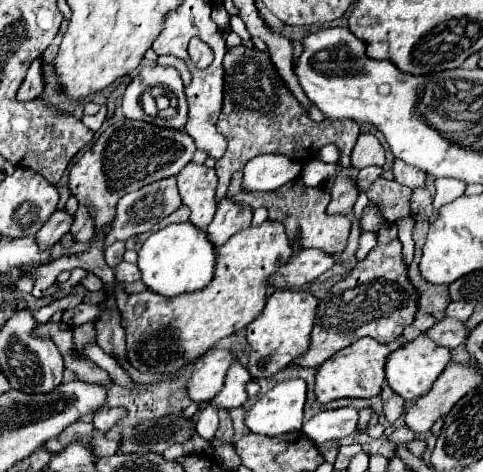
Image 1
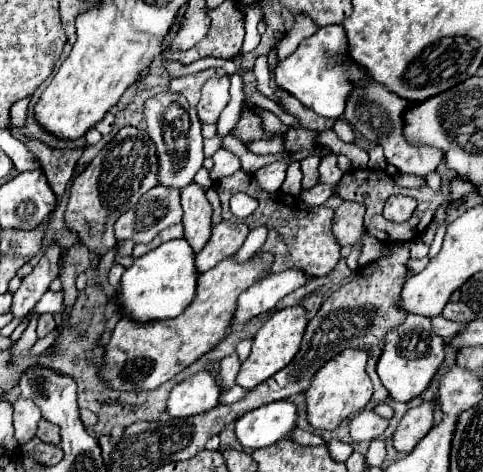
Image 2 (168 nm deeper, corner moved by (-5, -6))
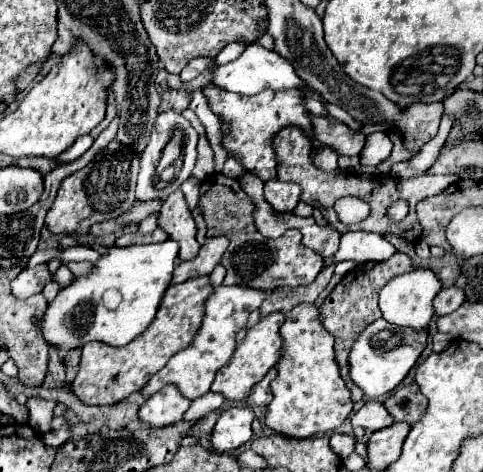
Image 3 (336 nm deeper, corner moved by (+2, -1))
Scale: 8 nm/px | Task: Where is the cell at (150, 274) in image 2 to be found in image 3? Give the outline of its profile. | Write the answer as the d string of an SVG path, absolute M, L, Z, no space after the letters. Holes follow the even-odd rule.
M168 239L154 245L110 247L94 269L84 277L74 277L68 287L62 287L54 301L48 303L42 317L34 317L44 341L58 351L82 349L90 341L100 341L112 347L128 345L154 319L160 299L170 285L178 245Z

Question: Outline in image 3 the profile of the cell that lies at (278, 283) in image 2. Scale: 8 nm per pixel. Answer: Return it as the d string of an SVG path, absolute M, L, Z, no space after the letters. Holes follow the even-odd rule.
M224 285L216 287L214 293L204 301L204 321L202 321L200 329L198 329L198 333L194 335L194 341L186 349L176 353L164 365L164 369L160 369L140 389L140 395L146 399L146 397L154 395L156 391L160 391L168 383L176 385L178 391L190 401L206 395L210 391L210 385L212 385L214 375L218 373L218 369L224 367L228 363L228 359L232 357L232 353L236 349L238 331L246 327L248 315L262 305L264 297L266 297L266 293L250 289L250 287L224 287Z

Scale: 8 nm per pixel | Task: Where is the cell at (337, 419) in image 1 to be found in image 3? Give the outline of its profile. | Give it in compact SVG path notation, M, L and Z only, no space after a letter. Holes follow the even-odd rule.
M368 401L364 407L352 417L354 427L364 427L370 431L380 431L384 427L390 427L394 423L392 415L386 411L386 407L380 401Z

